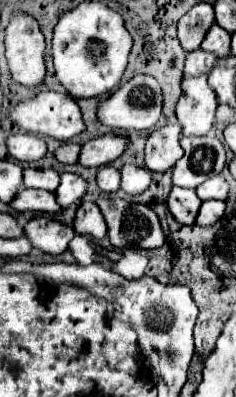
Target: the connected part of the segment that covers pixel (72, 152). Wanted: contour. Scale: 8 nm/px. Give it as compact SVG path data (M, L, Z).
M66 142L56 150L56 160L62 164L76 164L80 158L80 146L74 142Z

